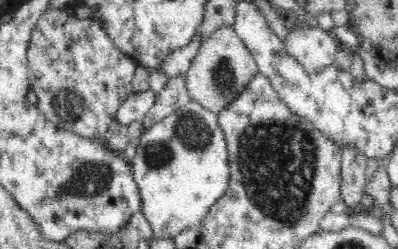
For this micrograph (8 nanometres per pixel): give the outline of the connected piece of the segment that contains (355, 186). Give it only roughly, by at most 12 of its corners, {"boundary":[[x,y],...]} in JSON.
{"boundary":[[342,152],[339,197],[349,213],[363,201],[367,161]]}

